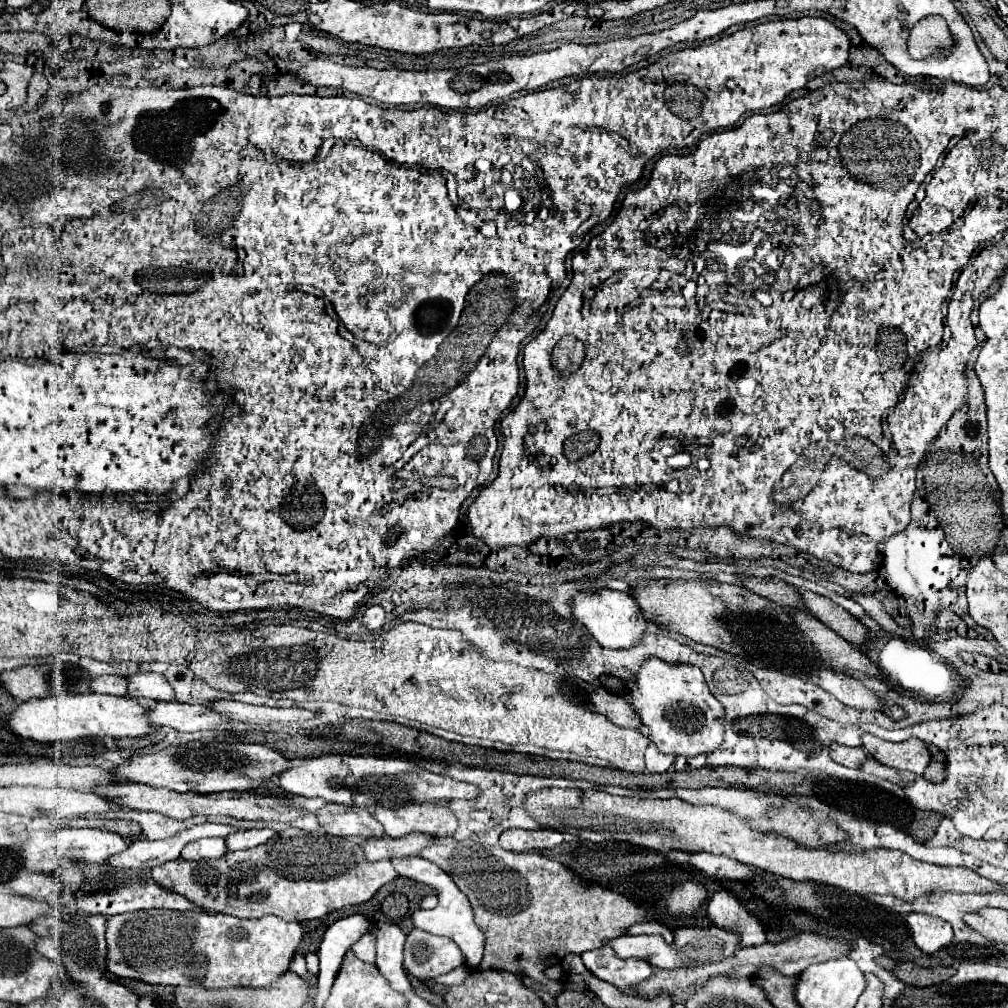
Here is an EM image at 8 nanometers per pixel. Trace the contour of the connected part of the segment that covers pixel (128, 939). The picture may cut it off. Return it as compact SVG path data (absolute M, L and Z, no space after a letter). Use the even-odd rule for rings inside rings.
M134 911L114 915L106 921L106 967L118 977L152 985L200 985L214 987L268 987L278 981L302 941L300 923L288 923L274 915L262 919L238 919L224 913L204 911Z

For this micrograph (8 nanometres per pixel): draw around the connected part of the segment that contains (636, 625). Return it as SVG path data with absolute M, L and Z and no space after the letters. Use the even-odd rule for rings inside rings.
M602 589L600 593L576 593L572 599L574 617L586 625L594 639L608 649L630 649L642 635L648 633L650 621L638 609L636 599L630 593L620 593L612 589Z

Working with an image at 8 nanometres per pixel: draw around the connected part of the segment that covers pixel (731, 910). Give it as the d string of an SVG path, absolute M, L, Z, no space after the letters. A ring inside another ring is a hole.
M720 891L710 899L706 907L706 915L712 921L712 925L728 931L738 931L740 947L754 947L758 943L766 943L766 935L758 919L750 915L746 907L742 907L726 891Z

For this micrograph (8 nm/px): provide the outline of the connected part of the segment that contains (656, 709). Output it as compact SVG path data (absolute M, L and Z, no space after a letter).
M650 659L640 667L636 687L630 691L632 707L650 729L650 741L662 753L696 757L716 751L724 741L724 707L708 691L702 671L694 665L670 665Z

